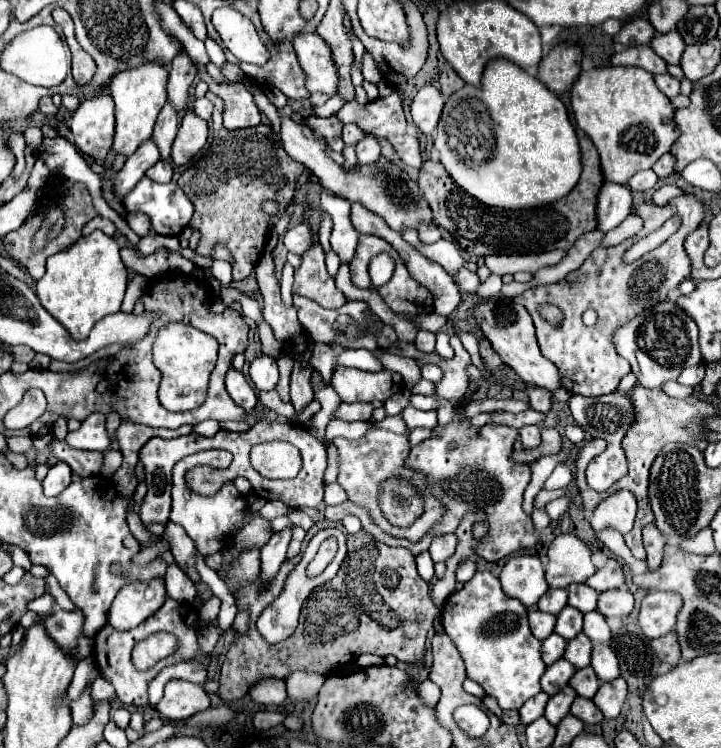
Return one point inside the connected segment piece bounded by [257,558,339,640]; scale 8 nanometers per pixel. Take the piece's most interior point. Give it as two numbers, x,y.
281,617

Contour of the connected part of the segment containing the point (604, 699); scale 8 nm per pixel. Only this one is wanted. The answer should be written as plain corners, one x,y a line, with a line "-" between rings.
615,678
611,682
603,682
593,696
593,702
603,712
605,718
617,718
621,714
621,706
627,696
627,684
625,678

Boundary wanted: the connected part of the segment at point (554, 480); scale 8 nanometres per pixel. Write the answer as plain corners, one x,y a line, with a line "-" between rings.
559,462
553,470
553,474
547,478
545,482
545,488
547,490
553,490
553,488
565,488
569,482
571,482
573,474
571,474
571,468
567,462

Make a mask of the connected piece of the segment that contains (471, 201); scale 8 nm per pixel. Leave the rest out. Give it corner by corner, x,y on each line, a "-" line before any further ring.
583,134
579,138
579,146
581,146
583,172
577,186
571,190
569,196
537,208
503,210
503,208
485,206
483,202
475,200
471,194
465,194
465,190
453,182
453,178
447,174
447,170
439,160
423,162
417,184
419,190
423,192
423,198
429,202
433,210
435,226
445,228
459,242
459,246
471,256
485,258
489,254
531,254
547,250
569,250
583,232
597,228
595,204
597,204
597,192
603,184
597,148

